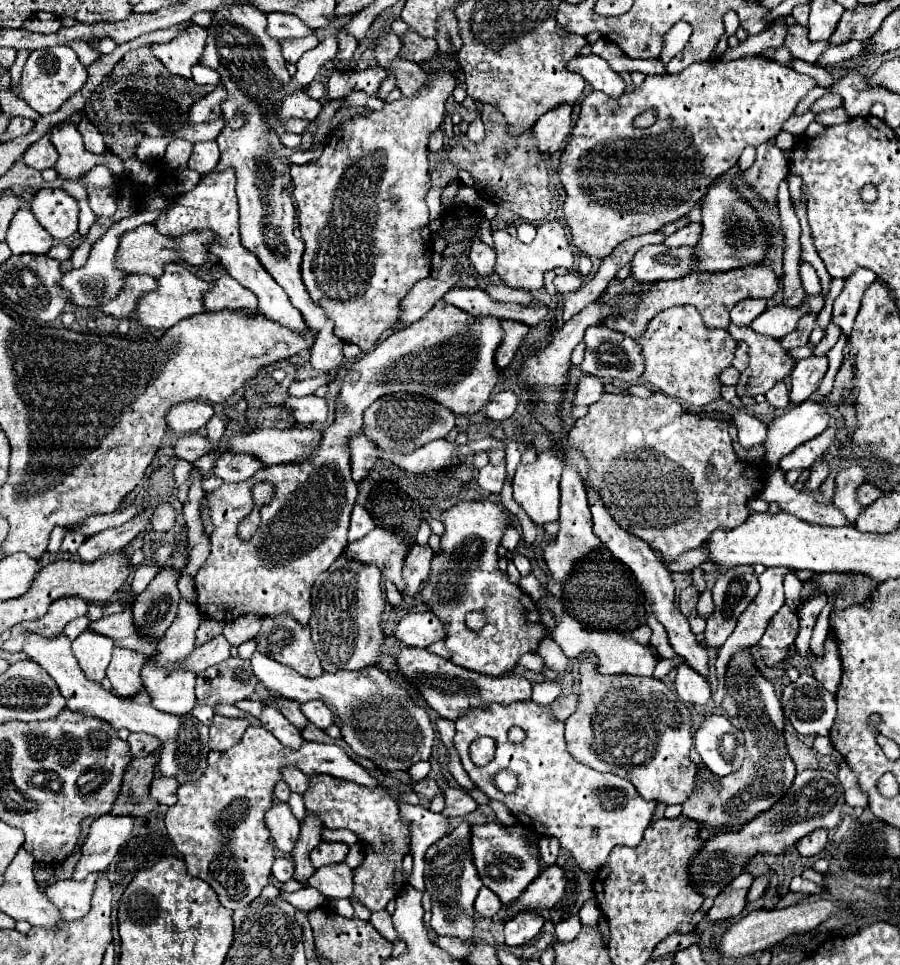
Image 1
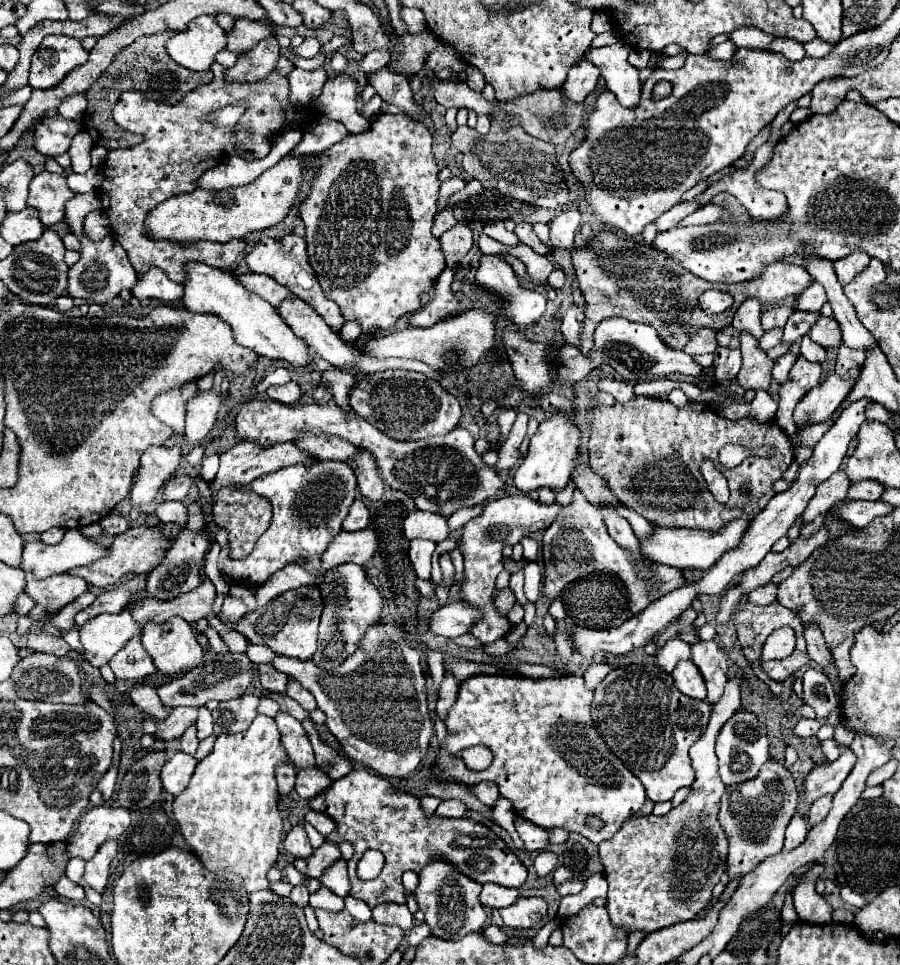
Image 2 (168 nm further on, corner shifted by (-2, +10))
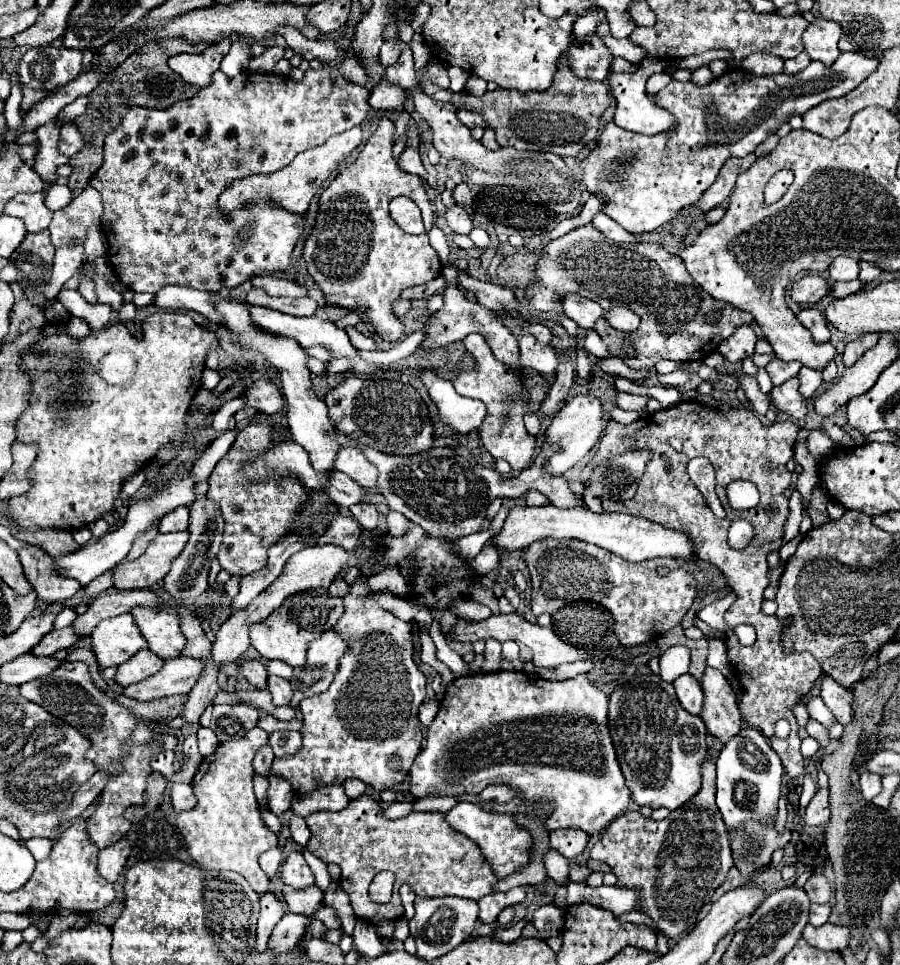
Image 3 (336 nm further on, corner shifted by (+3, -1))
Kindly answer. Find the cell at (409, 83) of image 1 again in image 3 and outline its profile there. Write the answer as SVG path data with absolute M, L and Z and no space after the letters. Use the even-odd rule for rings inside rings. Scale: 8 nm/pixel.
M561 56L561 66L559 72L545 92L527 92L519 94L517 90L503 90L497 88L493 92L485 92L481 98L469 96L463 98L461 94L453 94L449 104L459 112L459 110L469 110L469 112L479 112L483 120L487 122L487 128L495 132L495 140L499 146L513 146L519 150L535 150L535 152L553 152L557 156L577 156L581 148L585 148L589 142L597 138L599 130L599 116L603 110L609 106L609 88L603 82L591 82L591 80L577 80L573 72L567 66L567 56Z

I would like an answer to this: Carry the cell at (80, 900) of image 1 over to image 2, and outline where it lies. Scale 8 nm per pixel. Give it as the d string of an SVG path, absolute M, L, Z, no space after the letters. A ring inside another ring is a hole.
M108 839L108 841L98 849L98 853L86 863L84 879L88 881L88 885L90 885L94 891L104 893L106 881L108 881L108 867L110 867L110 861L116 857L116 853L118 853L118 841L116 841L116 839Z

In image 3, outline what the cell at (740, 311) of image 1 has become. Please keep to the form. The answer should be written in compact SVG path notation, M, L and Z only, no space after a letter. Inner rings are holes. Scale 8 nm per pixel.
M741 326L741 328L735 328L735 332L727 340L723 340L717 350L723 354L725 360L739 362L755 352L755 344L757 344L757 336L753 328Z

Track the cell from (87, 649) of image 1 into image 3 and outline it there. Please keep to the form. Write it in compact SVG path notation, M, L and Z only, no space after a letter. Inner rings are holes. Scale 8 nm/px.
M131 614L101 620L93 628L89 640L99 668L119 666L139 650L147 648L147 642L135 626Z

